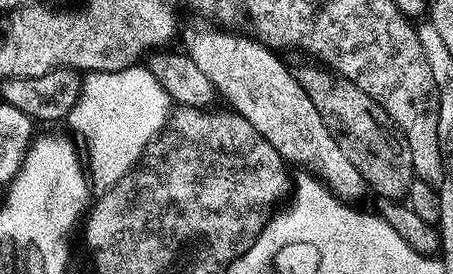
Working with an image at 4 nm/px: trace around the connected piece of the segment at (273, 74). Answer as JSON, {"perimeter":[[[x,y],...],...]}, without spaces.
{"perimeter":[[[211,29],[200,35],[189,47],[186,54],[192,58],[194,65],[202,69],[213,88],[228,98],[227,106],[242,116],[289,164],[297,163],[305,167],[305,172],[319,179],[332,194],[345,201],[360,201],[364,194],[369,194],[368,182],[354,169],[350,157],[338,149],[338,141],[330,133],[326,121],[314,109],[314,101],[302,89],[295,74],[283,63],[277,52],[263,47],[256,39],[247,35],[231,33],[223,29]]]}

